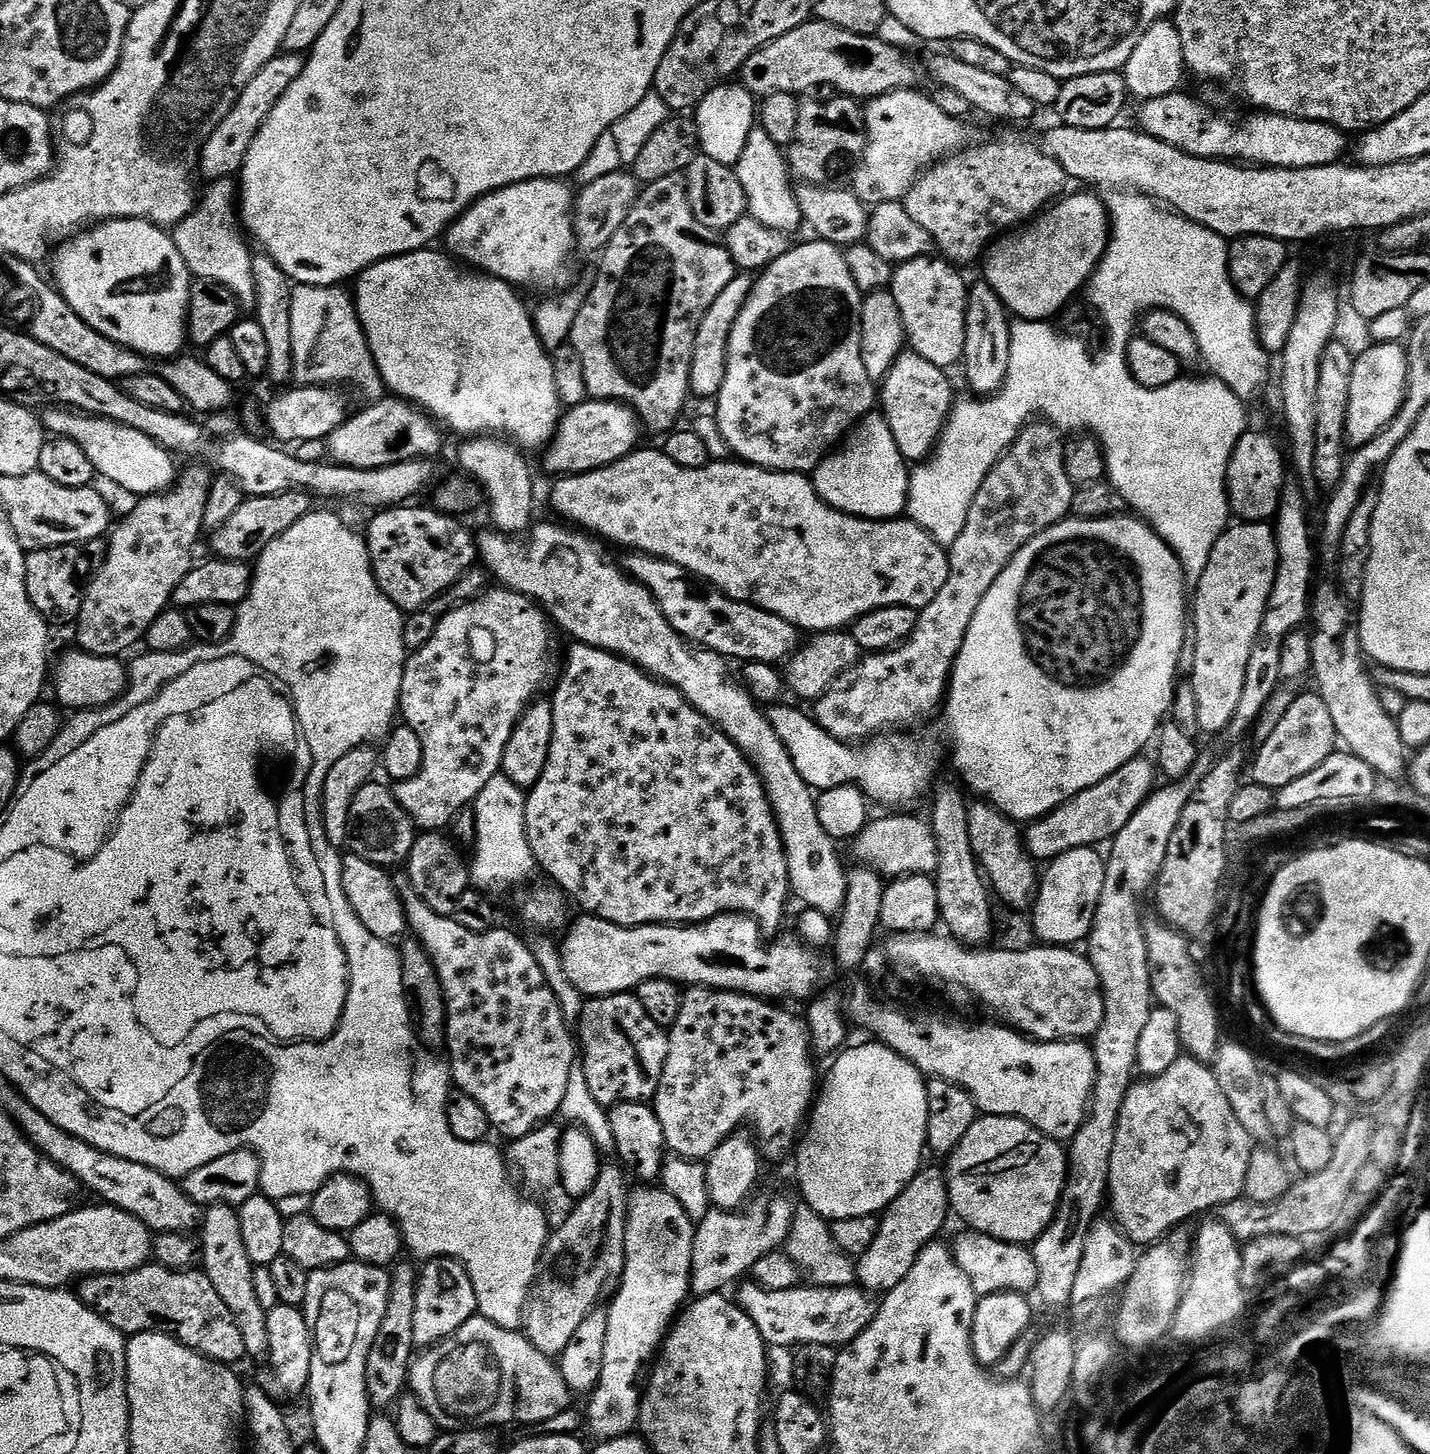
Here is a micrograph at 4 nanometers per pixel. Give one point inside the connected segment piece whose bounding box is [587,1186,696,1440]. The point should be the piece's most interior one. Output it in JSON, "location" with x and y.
{"location":[659,1244]}

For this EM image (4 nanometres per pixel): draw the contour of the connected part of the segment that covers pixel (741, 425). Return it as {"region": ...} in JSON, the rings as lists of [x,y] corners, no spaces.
{"region":[[[812,238],[809,244],[797,243],[789,252],[782,254],[778,262],[763,269],[755,277],[752,292],[746,298],[738,318],[734,322],[734,330],[730,330],[728,339],[728,361],[726,362],[726,382],[722,382],[722,390],[714,397],[714,415],[722,438],[728,444],[729,453],[745,464],[753,464],[756,468],[769,468],[772,472],[802,472],[811,474],[824,461],[824,457],[833,451],[851,432],[852,428],[863,416],[867,416],[878,404],[878,388],[866,374],[866,366],[862,366],[862,342],[860,341],[860,306],[862,293],[854,286],[854,277],[850,274],[850,266],[846,266],[843,251],[835,244],[819,238]]]}

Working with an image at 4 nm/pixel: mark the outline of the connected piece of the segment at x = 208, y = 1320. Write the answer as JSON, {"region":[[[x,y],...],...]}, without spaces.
{"region":[[[149,1262],[126,1274],[85,1276],[78,1287],[81,1302],[125,1337],[138,1332],[174,1334],[179,1344],[229,1366],[239,1365],[239,1360],[247,1357],[241,1331],[235,1326],[229,1307],[203,1270],[167,1268],[165,1264]]]}

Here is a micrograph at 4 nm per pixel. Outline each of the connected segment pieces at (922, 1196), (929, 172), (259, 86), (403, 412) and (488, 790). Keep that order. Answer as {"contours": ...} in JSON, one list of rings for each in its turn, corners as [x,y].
{"contours":[[[[921,1167],[916,1177],[909,1182],[894,1198],[889,1208],[885,1208],[880,1216],[878,1234],[874,1234],[874,1242],[870,1242],[866,1254],[856,1261],[856,1284],[873,1294],[887,1294],[910,1274],[910,1266],[918,1262],[918,1254],[927,1244],[933,1243],[936,1236],[944,1228],[944,1223],[950,1218],[947,1178],[945,1169]]],[[[1004,136],[972,147],[965,147],[921,172],[902,201],[906,214],[932,236],[938,252],[940,248],[939,255],[956,266],[979,261],[989,242],[1045,211],[1070,180],[1039,143],[1031,144],[1020,136]]],[[[284,52],[270,62],[266,62],[266,66],[262,66],[262,70],[258,70],[254,78],[250,78],[250,82],[241,90],[240,97],[234,102],[230,114],[222,118],[222,122],[214,130],[214,134],[210,134],[210,138],[204,144],[204,149],[200,151],[198,172],[199,175],[205,176],[205,181],[227,180],[235,177],[244,167],[244,159],[258,130],[266,122],[270,110],[274,110],[274,106],[282,98],[282,94],[290,90],[294,78],[302,74],[304,62],[303,55]]],[[[385,395],[377,404],[349,415],[347,420],[328,435],[326,447],[331,463],[358,470],[374,470],[382,466],[394,466],[398,462],[436,458],[444,444],[445,433],[423,408],[417,408],[399,396]]],[[[503,774],[490,778],[490,782],[486,782],[486,786],[478,794],[478,798],[474,802],[474,809],[476,808],[476,861],[473,859],[470,864],[470,880],[477,889],[488,894],[504,892],[507,888],[514,887],[515,884],[527,885],[533,879],[531,876],[537,875],[536,859],[530,850],[530,842],[526,838],[527,801],[525,789],[514,786],[514,782],[510,782],[510,778],[506,778]]]]}

